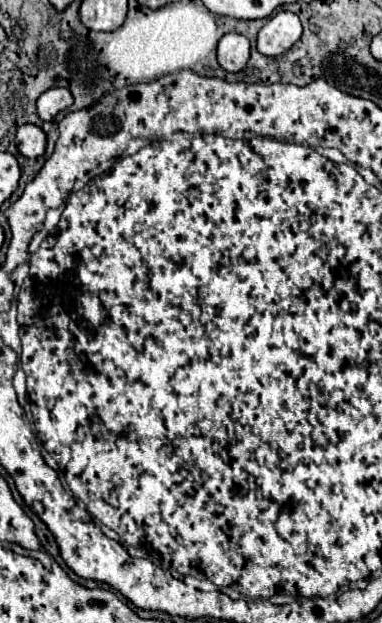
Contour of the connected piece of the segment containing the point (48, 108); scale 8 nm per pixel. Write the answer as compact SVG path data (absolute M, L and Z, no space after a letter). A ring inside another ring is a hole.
M61 87L47 89L37 99L37 115L43 121L53 121L59 111L63 111L71 105L73 105L73 95L69 93L69 89L61 89Z

